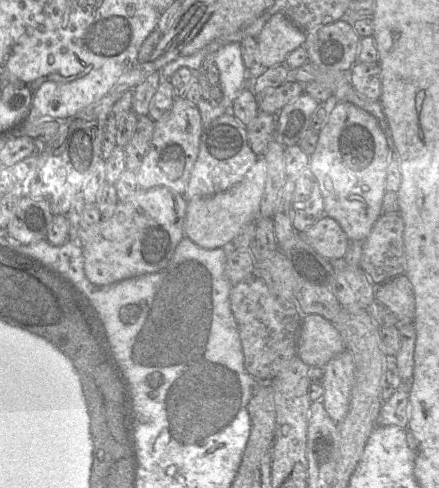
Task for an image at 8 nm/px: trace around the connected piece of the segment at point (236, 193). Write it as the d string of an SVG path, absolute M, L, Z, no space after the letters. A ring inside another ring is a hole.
M258 157L251 169L246 173L242 181L234 187L205 197L194 197L187 203L184 233L198 246L205 249L224 248L229 245L232 239L240 232L245 224L255 222L260 217L260 203L264 194L267 177L267 166L263 157Z

